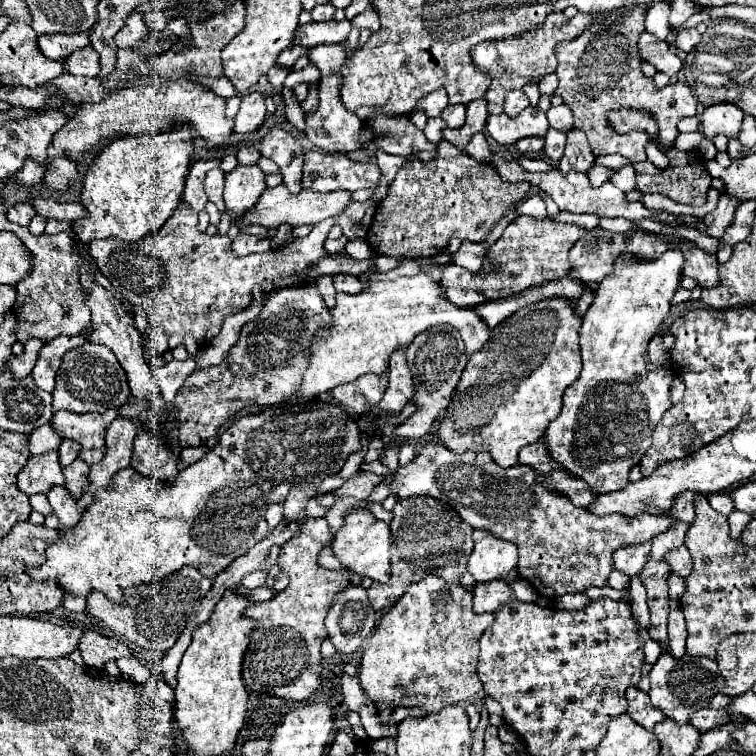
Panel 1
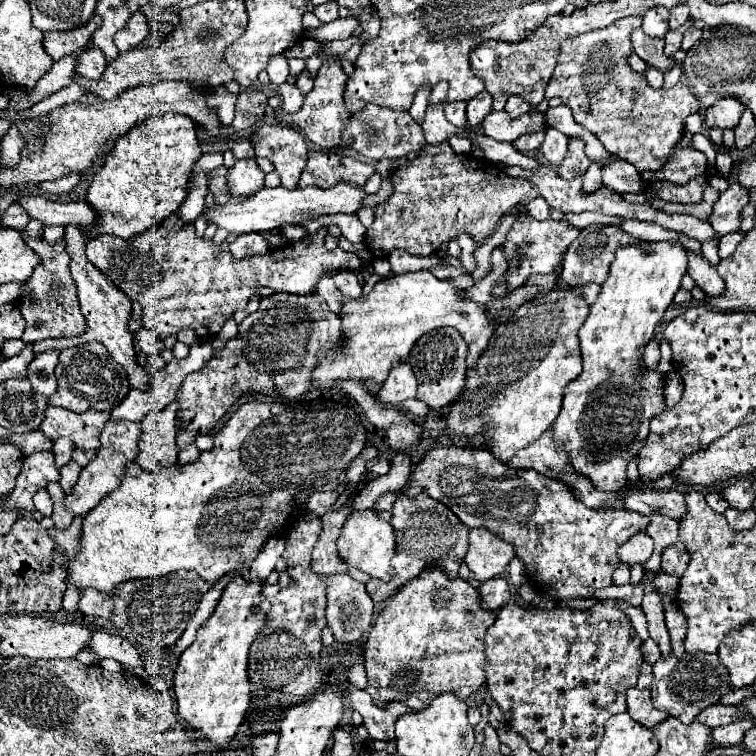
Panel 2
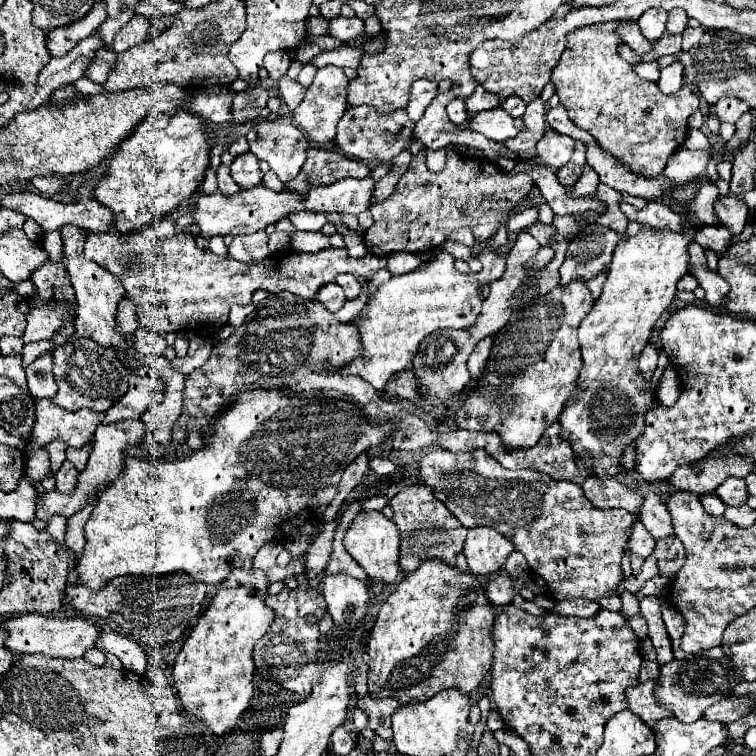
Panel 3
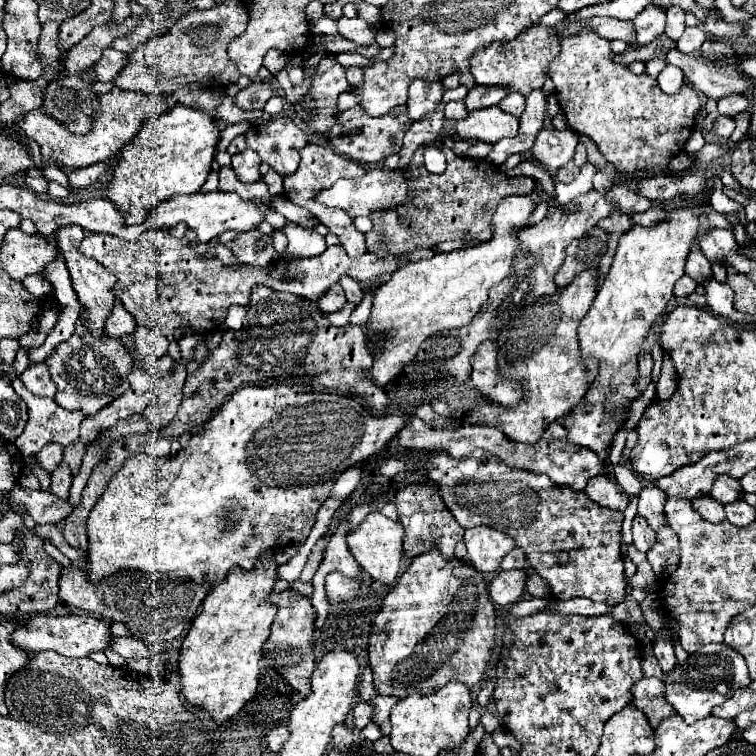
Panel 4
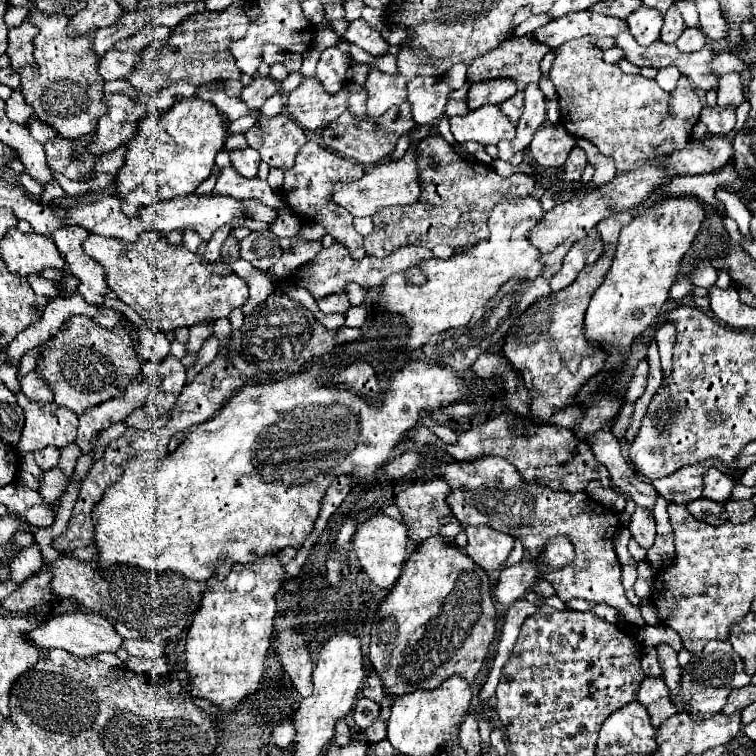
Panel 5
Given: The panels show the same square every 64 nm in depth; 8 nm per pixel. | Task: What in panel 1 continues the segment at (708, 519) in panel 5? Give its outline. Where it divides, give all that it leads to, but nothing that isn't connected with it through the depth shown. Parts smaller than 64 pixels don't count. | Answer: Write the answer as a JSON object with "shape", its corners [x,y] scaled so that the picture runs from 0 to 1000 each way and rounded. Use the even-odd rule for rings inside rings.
{"shape":[[[937,653],[937,664],[947,677],[952,677],[958,683],[963,683],[971,675],[971,667],[963,653]]]}

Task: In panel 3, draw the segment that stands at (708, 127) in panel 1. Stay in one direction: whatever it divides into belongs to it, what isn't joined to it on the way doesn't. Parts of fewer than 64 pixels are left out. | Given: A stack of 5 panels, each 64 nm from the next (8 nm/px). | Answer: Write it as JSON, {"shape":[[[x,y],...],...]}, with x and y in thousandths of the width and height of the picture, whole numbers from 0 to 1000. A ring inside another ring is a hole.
{"shape":[[[952,130],[944,138],[944,148],[952,156],[952,161],[968,161],[971,164],[989,146],[992,146],[992,140],[976,130]]]}

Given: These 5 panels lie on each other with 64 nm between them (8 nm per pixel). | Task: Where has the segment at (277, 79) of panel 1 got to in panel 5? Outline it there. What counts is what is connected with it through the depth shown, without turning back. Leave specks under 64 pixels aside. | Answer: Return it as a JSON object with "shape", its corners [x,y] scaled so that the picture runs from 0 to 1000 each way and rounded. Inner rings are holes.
{"shape":[[[352,58],[349,61],[349,71],[347,71],[347,79],[357,87],[357,85],[362,85],[362,82],[376,82],[378,79],[378,71],[370,71],[373,66],[368,63],[368,61],[362,61],[362,58]]]}

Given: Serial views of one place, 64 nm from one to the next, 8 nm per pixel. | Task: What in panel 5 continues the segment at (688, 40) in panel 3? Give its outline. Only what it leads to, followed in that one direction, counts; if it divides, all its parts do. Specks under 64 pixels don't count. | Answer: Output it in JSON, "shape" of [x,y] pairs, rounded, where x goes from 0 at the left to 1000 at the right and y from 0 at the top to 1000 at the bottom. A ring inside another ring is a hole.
{"shape":[[[907,37],[902,48],[894,53],[897,66],[902,69],[921,69],[934,58],[934,48],[923,37]]]}

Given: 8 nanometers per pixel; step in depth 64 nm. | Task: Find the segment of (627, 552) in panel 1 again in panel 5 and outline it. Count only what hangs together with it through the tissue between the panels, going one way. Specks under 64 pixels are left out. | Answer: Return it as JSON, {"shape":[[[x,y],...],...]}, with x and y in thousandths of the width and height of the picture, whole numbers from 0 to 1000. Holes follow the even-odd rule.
{"shape":[[[841,669],[831,701],[849,725],[860,725],[865,720],[865,712],[868,712],[868,698],[865,696],[868,696],[868,690],[865,690],[862,677],[857,672]]]}

